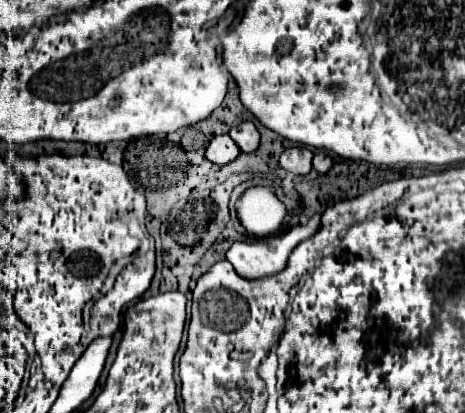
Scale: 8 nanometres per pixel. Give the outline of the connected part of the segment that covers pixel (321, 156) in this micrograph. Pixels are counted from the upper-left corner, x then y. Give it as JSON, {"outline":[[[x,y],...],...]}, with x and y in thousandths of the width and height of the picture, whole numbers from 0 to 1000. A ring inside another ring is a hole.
{"outline":[[[680,370],[675,385],[671,385],[671,404],[684,414],[684,419],[705,419],[714,409],[714,385],[701,375],[701,370]]]}

